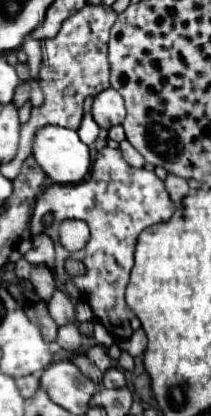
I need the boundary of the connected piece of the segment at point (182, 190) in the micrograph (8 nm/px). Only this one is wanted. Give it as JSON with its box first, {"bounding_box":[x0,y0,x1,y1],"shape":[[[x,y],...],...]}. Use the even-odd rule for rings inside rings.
{"bounding_box":[165,175,189,205],"shape":[[[167,175],[167,179],[165,179],[165,189],[167,189],[167,193],[169,193],[169,197],[173,199],[173,203],[175,205],[179,205],[187,195],[189,195],[189,185],[187,185],[187,181],[185,179],[181,179],[181,177],[175,177],[175,175]]]}

